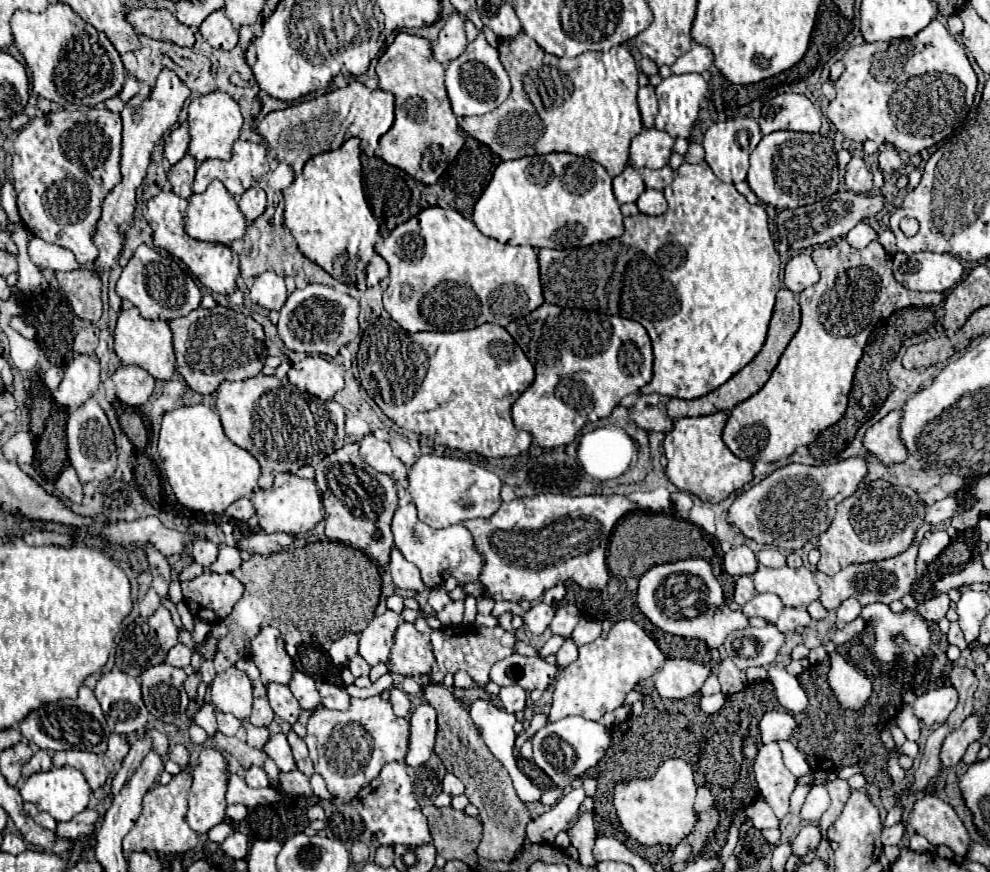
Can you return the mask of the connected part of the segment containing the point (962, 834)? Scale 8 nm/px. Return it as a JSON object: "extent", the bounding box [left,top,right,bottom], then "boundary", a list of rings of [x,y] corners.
{"extent":[907,796,973,856],"boundary":[[[937,796],[919,798],[907,824],[917,834],[925,836],[933,846],[945,844],[959,856],[967,856],[973,842],[955,810]]]}

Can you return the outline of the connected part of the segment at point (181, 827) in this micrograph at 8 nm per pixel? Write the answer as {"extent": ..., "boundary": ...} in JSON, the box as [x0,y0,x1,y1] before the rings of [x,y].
{"extent":[123,746,197,854],"boundary":[[[185,746],[171,748],[171,760],[183,766],[183,770],[173,776],[173,780],[165,786],[155,786],[147,792],[143,798],[143,812],[137,818],[131,832],[123,838],[123,852],[163,852],[163,854],[179,854],[187,852],[197,846],[197,832],[189,828],[185,816],[187,816],[187,798],[191,790],[191,776],[185,774],[185,766],[189,762],[189,752]]]}

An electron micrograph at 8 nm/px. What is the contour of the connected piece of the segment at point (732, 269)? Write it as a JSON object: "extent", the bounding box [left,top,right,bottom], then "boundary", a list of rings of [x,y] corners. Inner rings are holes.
{"extent":[539,160,780,398],"boundary":[[[703,160],[699,164],[689,164],[683,162],[675,170],[673,182],[665,188],[665,198],[669,202],[669,208],[661,216],[647,216],[647,214],[637,214],[637,216],[627,216],[625,218],[625,234],[618,239],[606,242],[591,244],[587,248],[571,248],[571,250],[549,250],[543,248],[539,252],[539,266],[541,266],[541,284],[543,284],[543,296],[547,304],[557,304],[561,308],[581,308],[581,310],[599,312],[609,316],[623,316],[629,320],[637,320],[647,332],[649,338],[653,340],[653,354],[655,354],[655,364],[653,364],[653,380],[641,388],[643,394],[663,394],[663,396],[673,396],[673,398],[701,398],[709,394],[711,390],[719,388],[725,384],[733,374],[737,374],[741,368],[745,368],[757,352],[763,348],[765,336],[767,336],[768,326],[773,314],[775,305],[775,294],[779,290],[779,270],[780,257],[775,252],[773,238],[769,234],[769,222],[767,222],[767,212],[761,204],[749,204],[743,194],[735,190],[733,184],[721,182],[709,164]]]}

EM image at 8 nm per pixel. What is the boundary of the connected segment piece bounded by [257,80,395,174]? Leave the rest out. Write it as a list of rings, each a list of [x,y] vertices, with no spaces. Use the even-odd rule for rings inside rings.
[[[354,80],[341,90],[327,92],[309,102],[301,102],[285,110],[267,114],[263,122],[257,126],[257,132],[267,140],[269,148],[277,152],[277,160],[289,164],[295,170],[295,174],[299,174],[309,158],[331,150],[331,144],[339,134],[341,124],[343,130],[347,132],[347,140],[351,136],[357,136],[361,140],[361,152],[373,156],[379,138],[393,124],[393,102],[395,102],[393,94],[383,92],[379,88],[369,90],[367,86]]]

